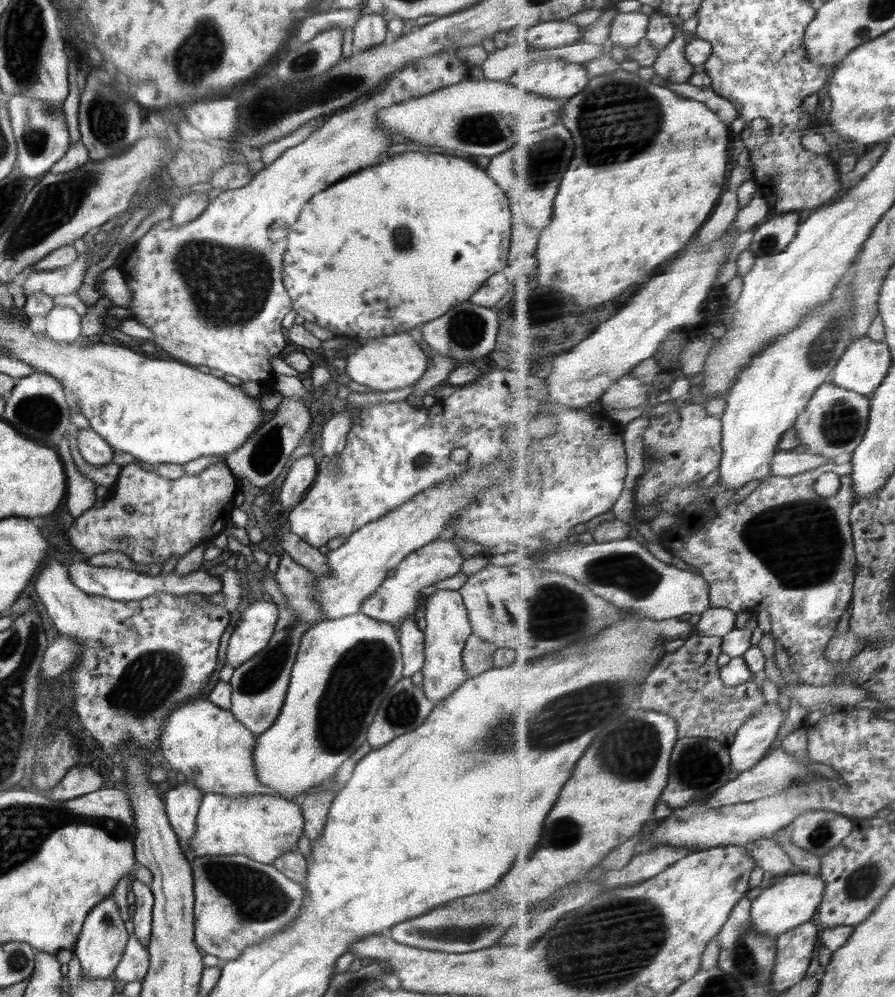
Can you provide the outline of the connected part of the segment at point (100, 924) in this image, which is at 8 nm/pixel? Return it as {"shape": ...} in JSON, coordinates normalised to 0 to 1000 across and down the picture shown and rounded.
{"shape":[[[126,896],[116,900],[96,918],[87,944],[85,944],[85,949],[80,953],[89,965],[95,983],[121,983],[136,962],[144,939],[140,931],[140,925],[134,921]]]}

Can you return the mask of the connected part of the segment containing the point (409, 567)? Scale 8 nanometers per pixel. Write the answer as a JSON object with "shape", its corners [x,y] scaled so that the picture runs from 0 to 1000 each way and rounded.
{"shape":[[[492,539],[476,547],[454,558],[442,569],[440,578],[431,578],[427,587],[416,595],[416,598],[402,606],[402,614],[418,620],[418,622],[444,628],[449,622],[456,621],[456,618],[465,612],[467,600],[472,597],[469,595],[472,590],[476,590],[478,587],[483,588],[496,580],[503,580],[515,572],[520,561],[516,561],[506,542]]]}

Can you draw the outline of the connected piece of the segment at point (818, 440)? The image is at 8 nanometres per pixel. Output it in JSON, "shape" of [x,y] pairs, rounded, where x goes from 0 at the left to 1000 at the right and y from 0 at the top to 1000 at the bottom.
{"shape":[[[931,383],[923,384],[913,391],[913,395],[905,402],[902,413],[889,425],[889,431],[896,437],[896,447],[903,448],[903,451],[896,451],[896,453],[925,457],[930,460],[943,454],[954,455],[962,448],[971,433],[974,413],[973,397],[941,389]]]}

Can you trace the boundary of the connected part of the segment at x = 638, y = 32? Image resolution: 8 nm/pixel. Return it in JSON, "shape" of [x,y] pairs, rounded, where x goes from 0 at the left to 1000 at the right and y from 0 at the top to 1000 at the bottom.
{"shape":[[[694,12],[684,24],[683,40],[703,50],[723,38],[726,22],[728,22],[727,15],[720,12]]]}

